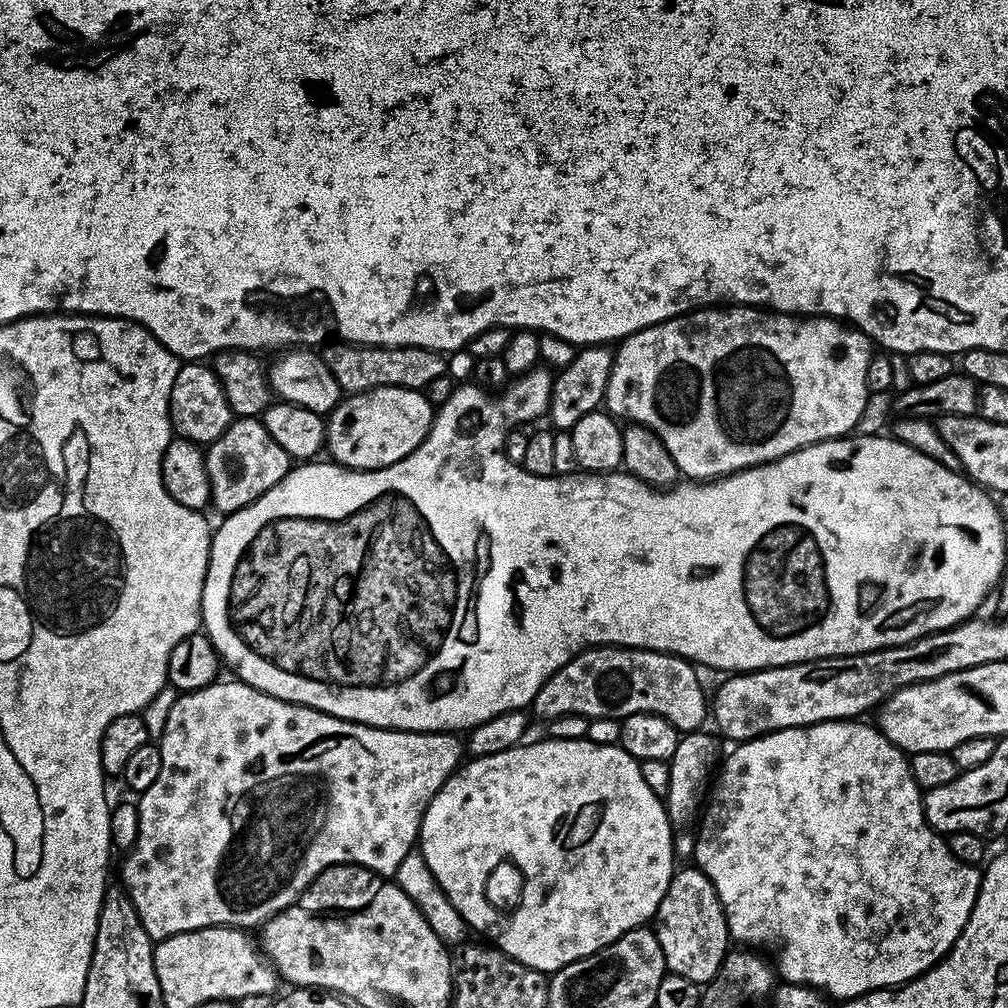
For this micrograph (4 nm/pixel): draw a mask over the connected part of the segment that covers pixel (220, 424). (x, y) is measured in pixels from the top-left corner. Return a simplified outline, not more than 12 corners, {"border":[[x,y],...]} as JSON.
{"border":[[181,363],[168,417],[177,437],[214,443],[234,419],[207,363]]}

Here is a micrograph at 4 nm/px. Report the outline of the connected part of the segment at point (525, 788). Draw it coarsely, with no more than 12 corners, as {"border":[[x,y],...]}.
{"border":[[619,744],[469,759],[418,851],[539,972],[647,925],[665,801]]}

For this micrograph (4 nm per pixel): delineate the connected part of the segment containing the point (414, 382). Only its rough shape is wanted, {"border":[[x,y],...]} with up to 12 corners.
{"border":[[332,342],[341,393],[445,379],[448,356],[418,346]]}

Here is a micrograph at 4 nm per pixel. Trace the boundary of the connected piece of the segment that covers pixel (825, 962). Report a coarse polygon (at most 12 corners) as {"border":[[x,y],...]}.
{"border":[[737,743],[695,867],[737,945],[840,1002],[930,971],[979,867],[909,757]]}

